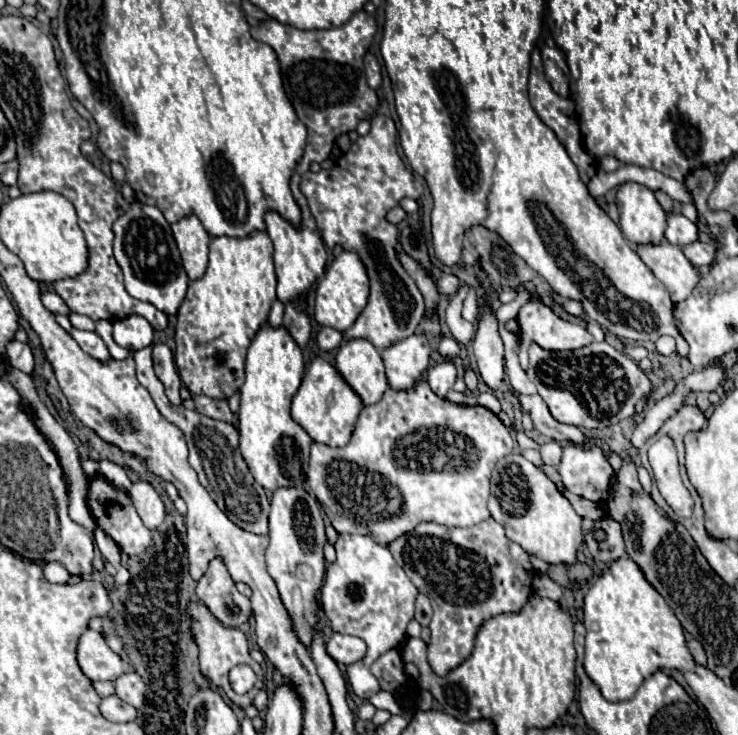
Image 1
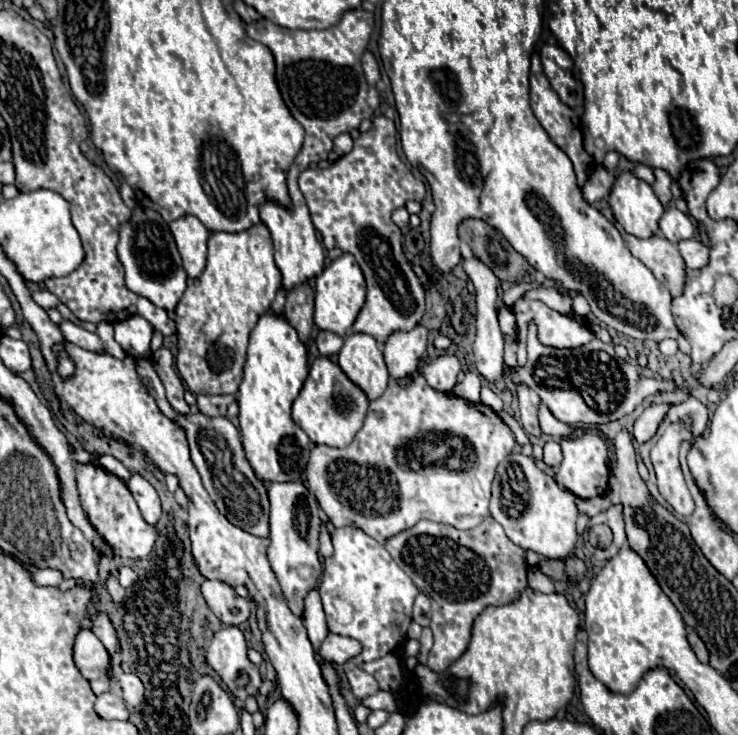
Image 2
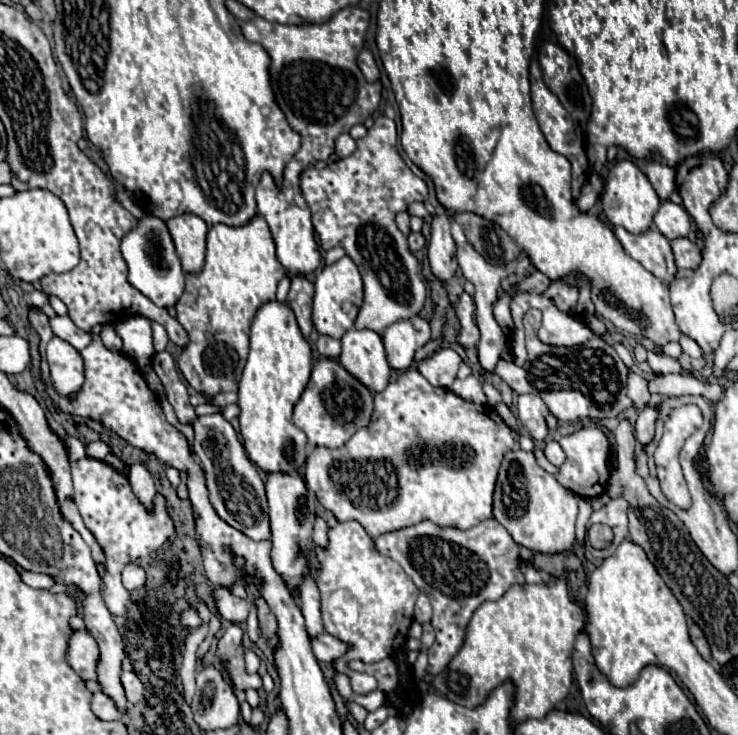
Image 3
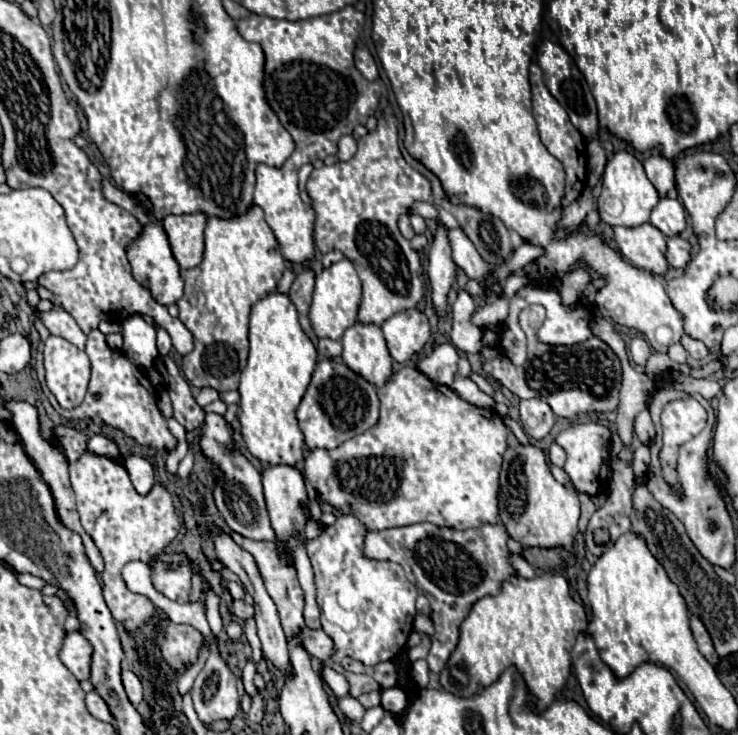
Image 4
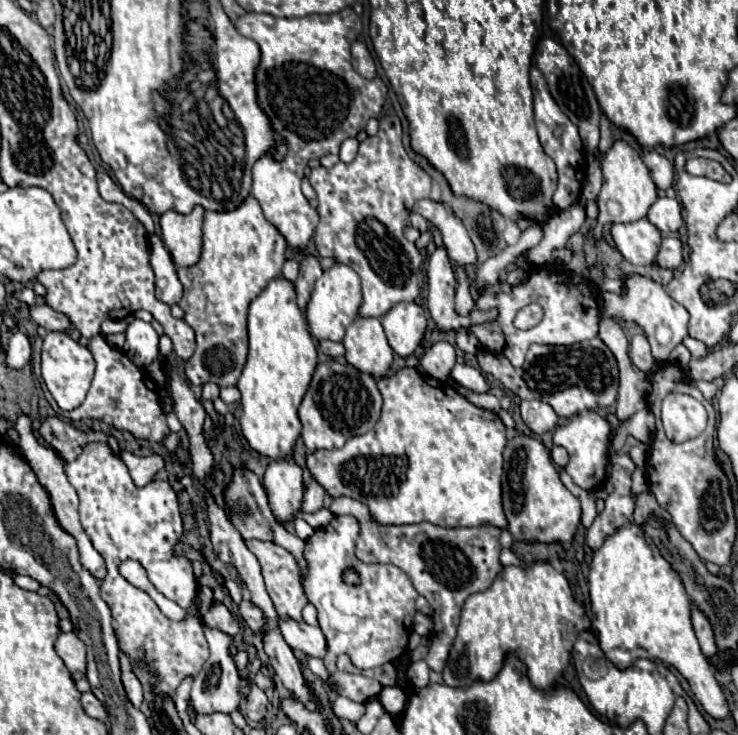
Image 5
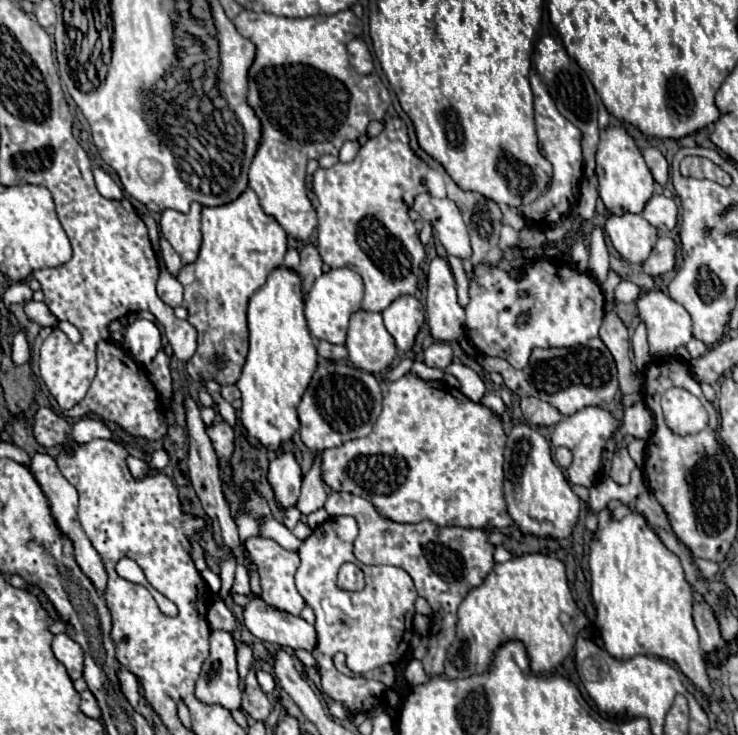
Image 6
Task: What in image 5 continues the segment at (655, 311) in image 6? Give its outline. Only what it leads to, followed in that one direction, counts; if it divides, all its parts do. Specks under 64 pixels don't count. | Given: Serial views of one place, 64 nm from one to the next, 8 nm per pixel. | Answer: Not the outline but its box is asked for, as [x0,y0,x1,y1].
[600,276,688,360]

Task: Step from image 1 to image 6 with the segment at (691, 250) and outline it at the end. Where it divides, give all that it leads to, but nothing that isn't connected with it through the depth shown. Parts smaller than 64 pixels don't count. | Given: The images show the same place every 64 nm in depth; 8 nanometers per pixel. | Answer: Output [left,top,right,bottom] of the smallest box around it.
[642,238,674,276]

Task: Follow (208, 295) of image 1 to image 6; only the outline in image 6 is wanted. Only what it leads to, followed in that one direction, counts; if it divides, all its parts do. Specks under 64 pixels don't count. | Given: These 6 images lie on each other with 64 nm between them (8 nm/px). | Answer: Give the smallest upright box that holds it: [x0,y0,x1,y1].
[178,186,288,384]

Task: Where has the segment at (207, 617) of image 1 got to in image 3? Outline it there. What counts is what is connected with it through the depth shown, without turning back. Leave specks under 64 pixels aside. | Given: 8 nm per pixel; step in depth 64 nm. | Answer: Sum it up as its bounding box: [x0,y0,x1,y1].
[218,624,262,690]

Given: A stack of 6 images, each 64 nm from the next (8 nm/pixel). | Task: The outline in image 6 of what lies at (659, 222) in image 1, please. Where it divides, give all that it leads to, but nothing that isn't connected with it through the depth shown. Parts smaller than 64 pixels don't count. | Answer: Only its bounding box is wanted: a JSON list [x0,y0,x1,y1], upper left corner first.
[596,126,654,214]

